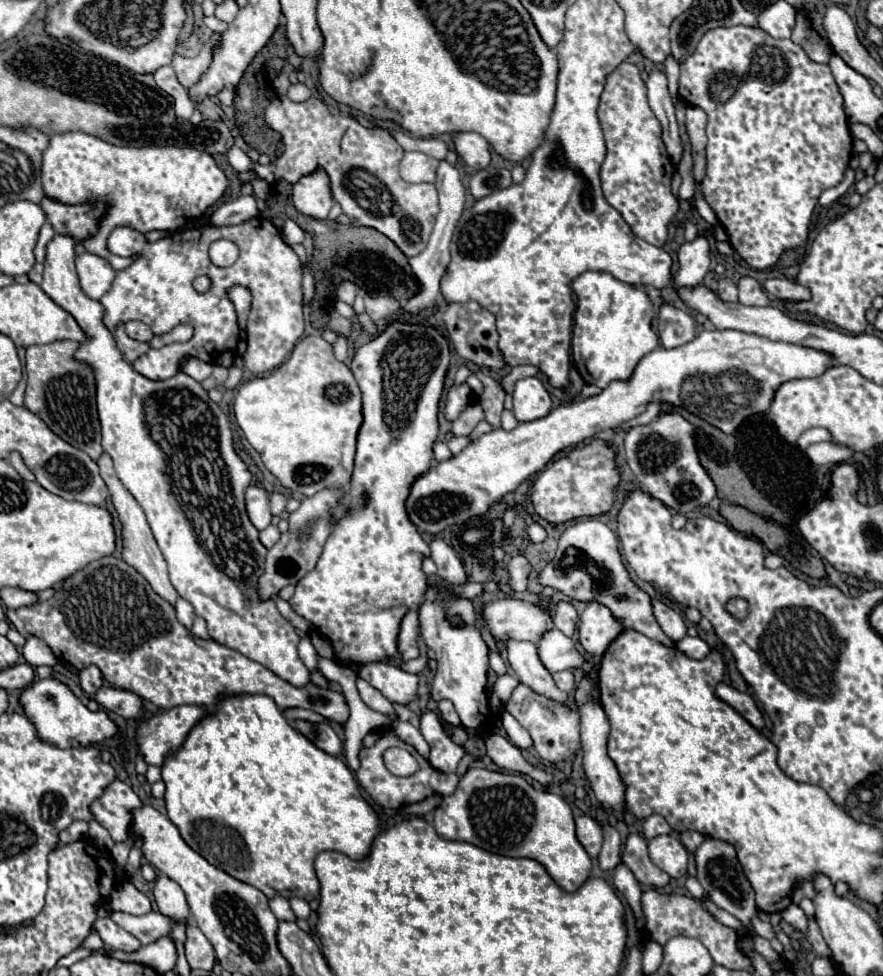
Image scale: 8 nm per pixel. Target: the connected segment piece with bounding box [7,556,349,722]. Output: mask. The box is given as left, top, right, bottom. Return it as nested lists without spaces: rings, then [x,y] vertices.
[[[103,556],[99,560],[93,560],[83,570],[67,578],[65,586],[61,584],[61,588],[49,600],[17,610],[7,610],[7,616],[21,636],[37,636],[45,640],[45,644],[53,650],[57,658],[61,656],[79,670],[87,668],[89,664],[95,664],[111,686],[135,692],[143,700],[149,700],[155,706],[159,706],[161,710],[171,710],[181,704],[213,708],[219,702],[219,698],[241,694],[267,694],[275,700],[275,704],[281,710],[301,706],[337,722],[347,722],[349,718],[347,702],[339,692],[317,688],[311,682],[303,688],[295,688],[293,684],[285,682],[269,668],[249,660],[247,656],[227,646],[221,646],[215,640],[199,640],[197,636],[193,636],[189,630],[185,630],[185,626],[177,622],[175,608],[169,606],[169,602],[165,602],[161,596],[157,596],[149,582],[135,568],[131,568],[127,562],[115,556]]]

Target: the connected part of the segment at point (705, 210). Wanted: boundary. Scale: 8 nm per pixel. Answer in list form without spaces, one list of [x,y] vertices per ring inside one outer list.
[[[697,184],[697,190],[695,190],[695,206],[697,206],[699,216],[701,216],[707,224],[711,224],[711,226],[715,226],[715,224],[717,224],[717,216],[715,216],[715,212],[713,212],[713,210],[711,210],[711,206],[707,204],[707,200],[703,198],[701,184]]]

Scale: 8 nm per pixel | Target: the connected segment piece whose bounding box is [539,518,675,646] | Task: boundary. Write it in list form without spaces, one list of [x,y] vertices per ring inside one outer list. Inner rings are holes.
[[[595,518],[577,520],[561,534],[557,552],[553,560],[541,570],[539,582],[563,592],[571,600],[599,602],[607,606],[623,630],[635,630],[665,646],[675,646],[657,624],[649,594],[631,580],[627,568],[623,566],[615,534],[609,530],[609,526]]]

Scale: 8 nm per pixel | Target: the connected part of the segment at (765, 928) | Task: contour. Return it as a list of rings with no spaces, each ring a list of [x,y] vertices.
[[[755,916],[755,918],[753,918],[753,926],[755,926],[755,932],[757,932],[759,936],[767,940],[775,938],[775,930],[773,930],[773,926],[771,926],[769,922],[759,920],[759,918]]]

